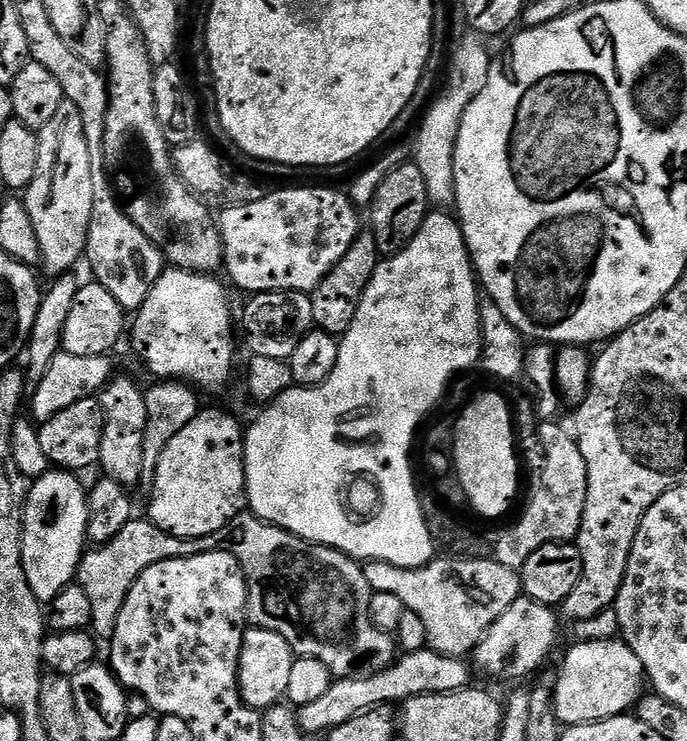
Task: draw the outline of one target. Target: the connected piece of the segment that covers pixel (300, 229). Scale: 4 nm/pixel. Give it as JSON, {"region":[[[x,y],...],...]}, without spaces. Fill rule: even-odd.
{"region":[[[284,188],[281,192],[269,191],[258,202],[250,202],[249,204],[233,204],[223,209],[224,213],[219,213],[218,223],[220,225],[220,237],[222,238],[222,246],[224,247],[224,266],[223,271],[228,272],[228,276],[232,279],[232,284],[236,288],[241,288],[247,294],[255,294],[258,292],[307,292],[311,293],[326,278],[326,274],[330,274],[330,270],[334,270],[334,266],[338,266],[338,262],[342,259],[342,254],[346,254],[346,250],[350,250],[350,246],[356,237],[362,231],[360,225],[361,213],[355,204],[352,203],[351,195],[335,192],[332,188]]]}

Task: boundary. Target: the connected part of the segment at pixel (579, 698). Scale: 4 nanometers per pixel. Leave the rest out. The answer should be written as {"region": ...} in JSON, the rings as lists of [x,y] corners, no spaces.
{"region":[[[623,639],[581,640],[564,656],[556,685],[551,685],[552,705],[561,725],[593,724],[631,713],[646,692],[644,667]]]}

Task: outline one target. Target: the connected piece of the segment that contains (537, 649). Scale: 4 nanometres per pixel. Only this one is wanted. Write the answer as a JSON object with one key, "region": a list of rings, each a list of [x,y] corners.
{"region":[[[521,595],[519,600],[514,601],[500,615],[498,622],[490,626],[488,633],[471,653],[470,660],[475,671],[484,676],[504,676],[507,672],[513,672],[516,676],[528,676],[536,671],[547,658],[548,651],[555,646],[556,635],[560,632],[561,621],[558,616],[556,621],[552,612],[555,611],[549,605]]]}

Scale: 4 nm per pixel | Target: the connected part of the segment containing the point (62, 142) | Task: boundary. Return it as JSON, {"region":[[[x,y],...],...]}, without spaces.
{"region":[[[67,102],[58,106],[58,114],[54,114],[54,118],[50,118],[50,122],[39,129],[38,135],[38,170],[34,173],[34,182],[30,182],[22,199],[40,247],[42,269],[48,278],[55,278],[71,273],[72,267],[79,260],[81,263],[88,251],[88,227],[90,214],[94,210],[94,178],[90,166],[90,146],[86,146],[86,130],[82,130],[82,114],[78,114],[78,106]]]}

